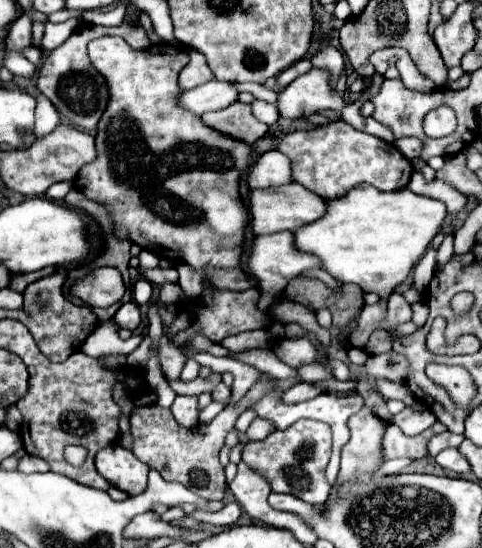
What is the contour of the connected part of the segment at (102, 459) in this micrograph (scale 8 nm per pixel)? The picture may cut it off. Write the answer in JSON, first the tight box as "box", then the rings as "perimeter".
{"box":[96,445,150,495],"perimeter":[[[112,445],[96,455],[98,473],[114,487],[128,495],[140,495],[146,489],[150,467],[142,463],[130,449]]]}

